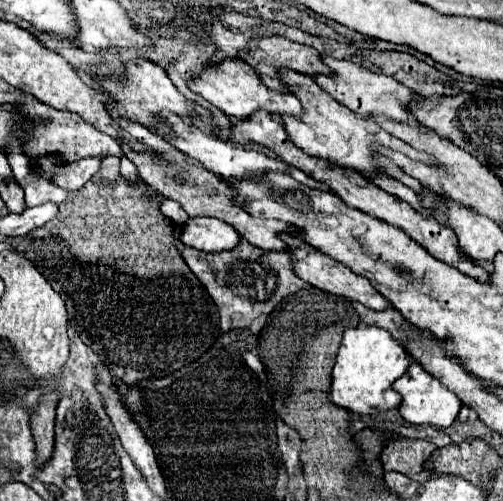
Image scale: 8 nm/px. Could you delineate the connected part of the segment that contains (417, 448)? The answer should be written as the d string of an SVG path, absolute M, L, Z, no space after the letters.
M398 437L384 445L380 461L386 471L396 471L418 483L424 483L432 477L432 473L424 469L424 461L434 453L434 449L436 445L428 441Z

